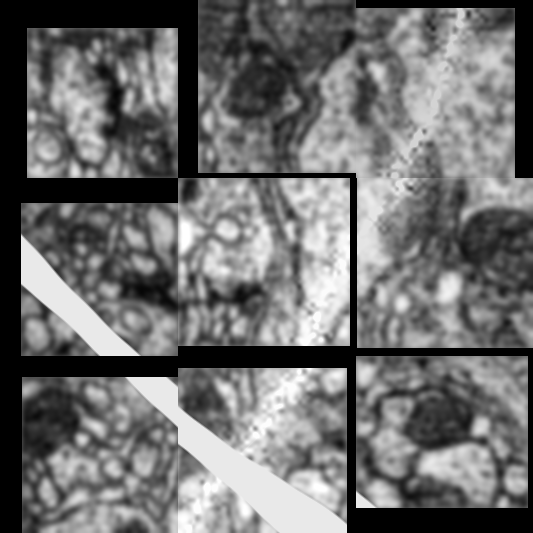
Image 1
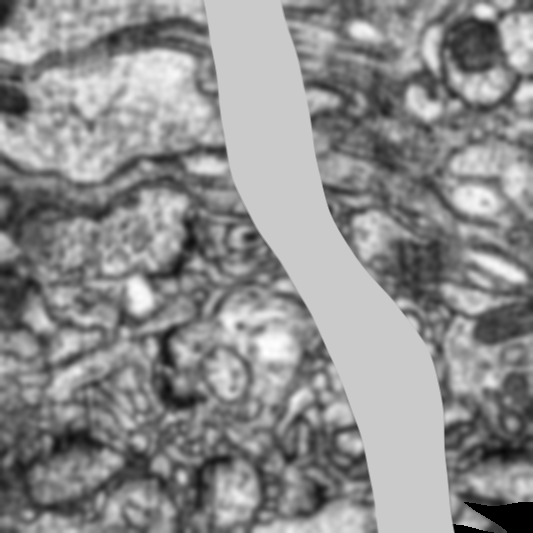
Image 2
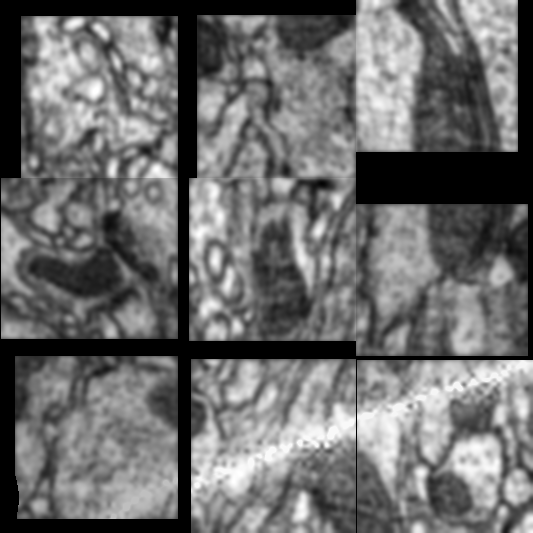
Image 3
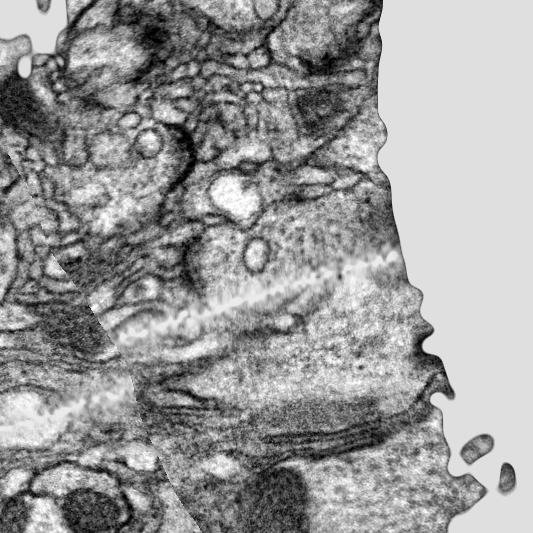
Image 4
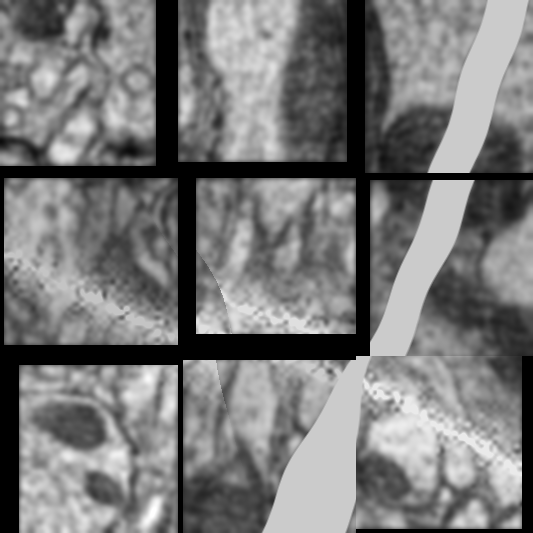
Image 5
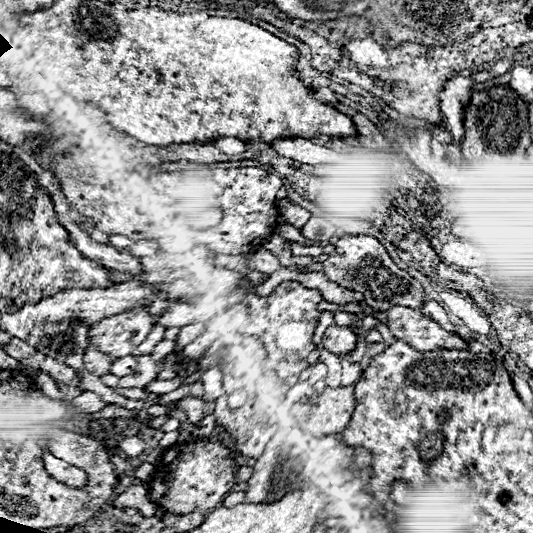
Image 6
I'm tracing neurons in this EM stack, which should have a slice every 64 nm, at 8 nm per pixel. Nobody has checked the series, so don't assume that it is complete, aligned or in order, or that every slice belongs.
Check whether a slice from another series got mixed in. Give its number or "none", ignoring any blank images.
none

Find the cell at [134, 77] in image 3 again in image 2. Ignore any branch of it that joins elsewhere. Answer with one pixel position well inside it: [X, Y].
[139, 442]

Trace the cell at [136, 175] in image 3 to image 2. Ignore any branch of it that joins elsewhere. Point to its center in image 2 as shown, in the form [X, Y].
[211, 433]

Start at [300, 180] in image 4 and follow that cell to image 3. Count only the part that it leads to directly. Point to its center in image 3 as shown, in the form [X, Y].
[213, 146]

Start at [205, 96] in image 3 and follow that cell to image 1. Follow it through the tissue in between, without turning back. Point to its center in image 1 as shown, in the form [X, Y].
[161, 224]

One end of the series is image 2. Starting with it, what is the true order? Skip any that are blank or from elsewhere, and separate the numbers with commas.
2, 6, 4, 1, 5, 3

